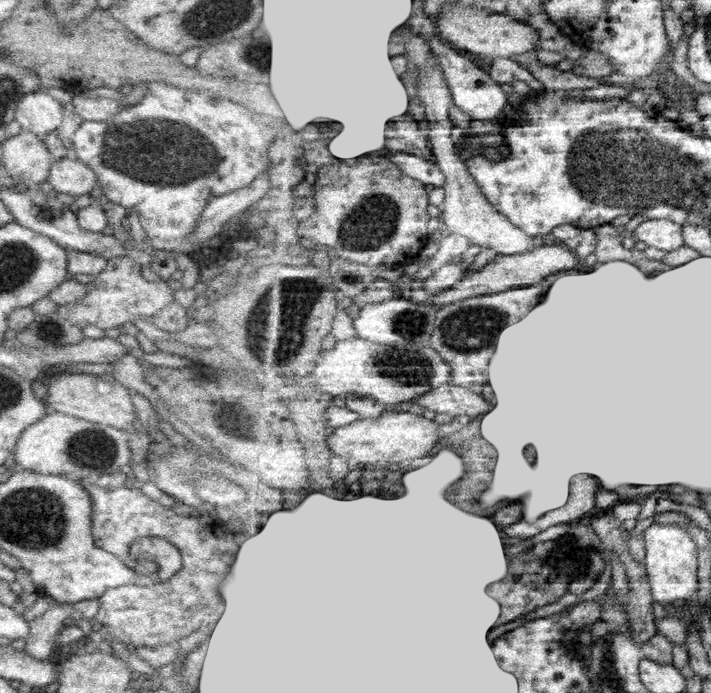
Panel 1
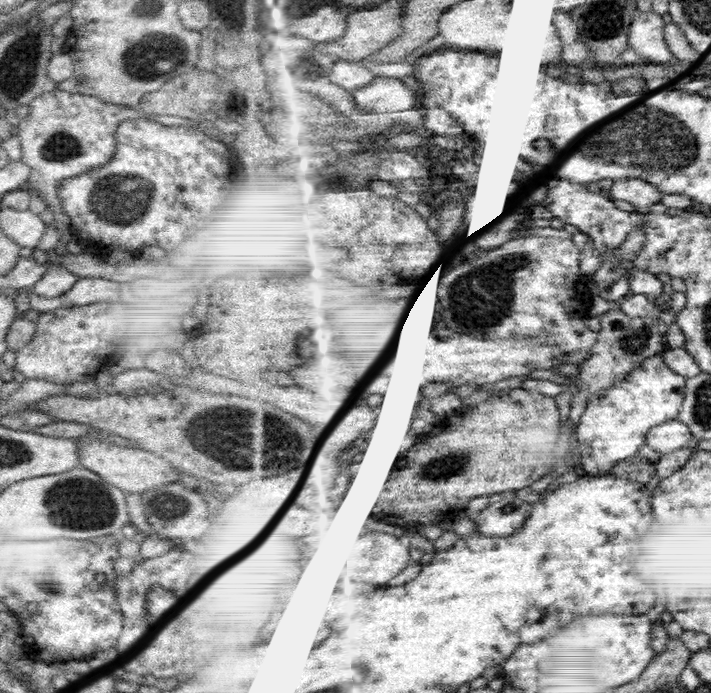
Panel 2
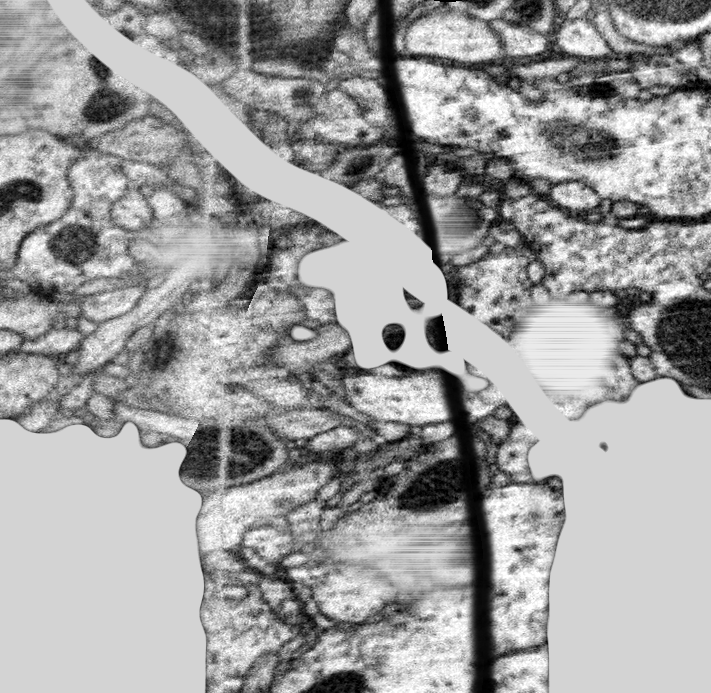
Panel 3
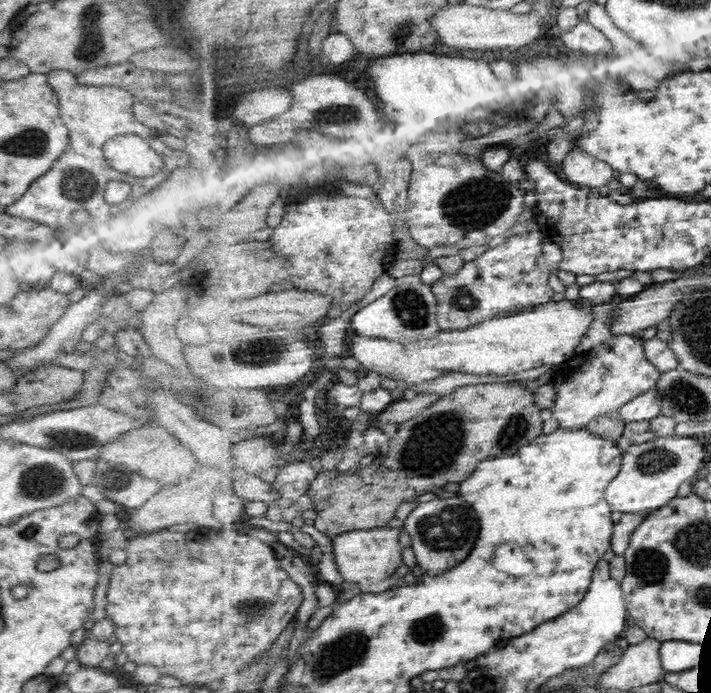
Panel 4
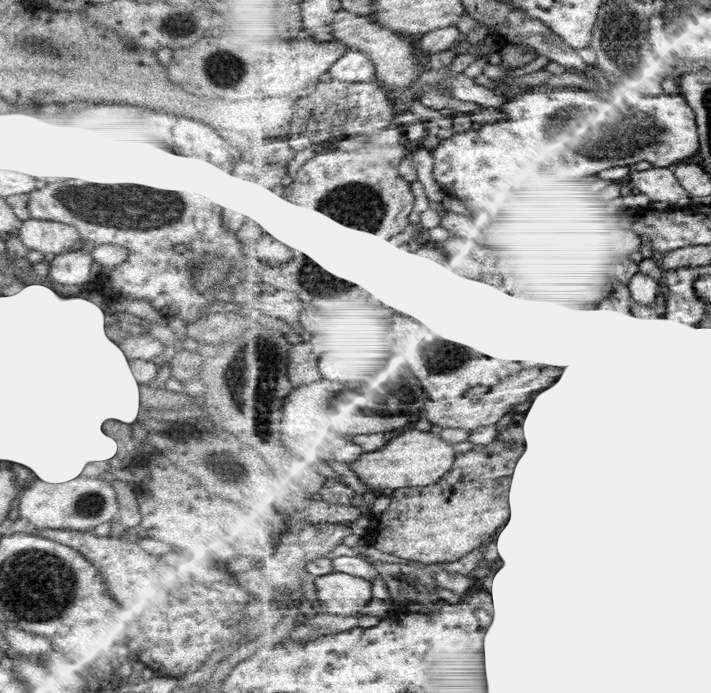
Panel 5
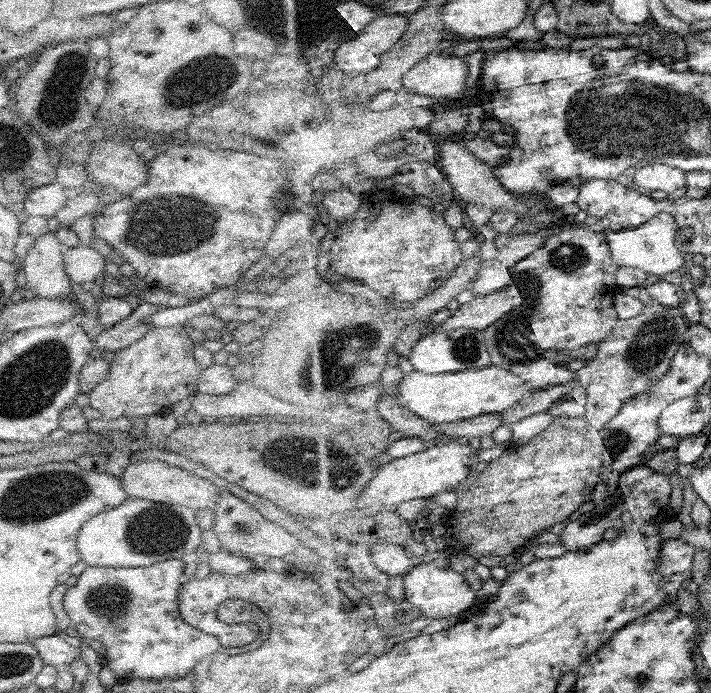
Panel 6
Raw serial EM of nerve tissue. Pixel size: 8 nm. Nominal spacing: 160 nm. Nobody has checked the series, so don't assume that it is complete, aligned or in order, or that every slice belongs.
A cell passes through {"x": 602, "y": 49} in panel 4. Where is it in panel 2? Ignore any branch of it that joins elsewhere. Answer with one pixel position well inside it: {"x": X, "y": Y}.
{"x": 648, "y": 33}

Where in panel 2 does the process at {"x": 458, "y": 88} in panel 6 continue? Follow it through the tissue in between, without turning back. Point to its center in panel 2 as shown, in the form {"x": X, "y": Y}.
{"x": 388, "y": 95}

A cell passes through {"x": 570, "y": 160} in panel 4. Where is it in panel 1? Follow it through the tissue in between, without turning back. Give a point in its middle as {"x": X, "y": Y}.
{"x": 658, "y": 234}

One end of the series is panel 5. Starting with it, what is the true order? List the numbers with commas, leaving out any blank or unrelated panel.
5, 1, 6, 2, 3, 4

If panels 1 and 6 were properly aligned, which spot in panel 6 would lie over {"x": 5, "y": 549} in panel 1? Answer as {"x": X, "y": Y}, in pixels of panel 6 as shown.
{"x": 92, "y": 640}

